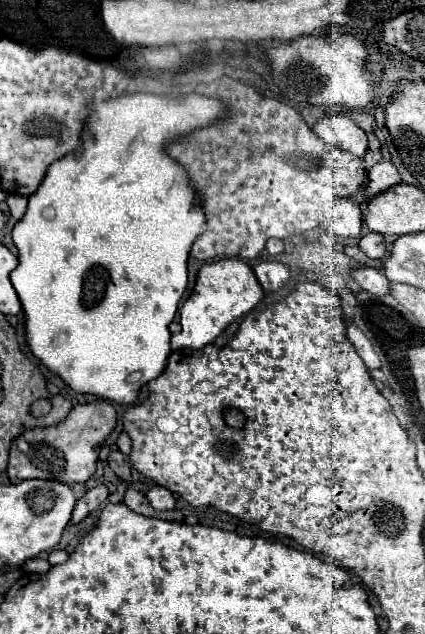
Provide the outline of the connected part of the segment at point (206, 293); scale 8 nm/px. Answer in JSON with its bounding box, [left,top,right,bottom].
[171,258,263,350]

